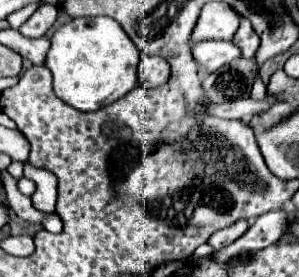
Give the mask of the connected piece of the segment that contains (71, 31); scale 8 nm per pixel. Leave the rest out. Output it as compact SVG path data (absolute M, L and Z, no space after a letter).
M78 17L62 25L50 39L46 67L54 75L54 93L78 111L96 111L124 97L138 83L140 51L110 17Z

